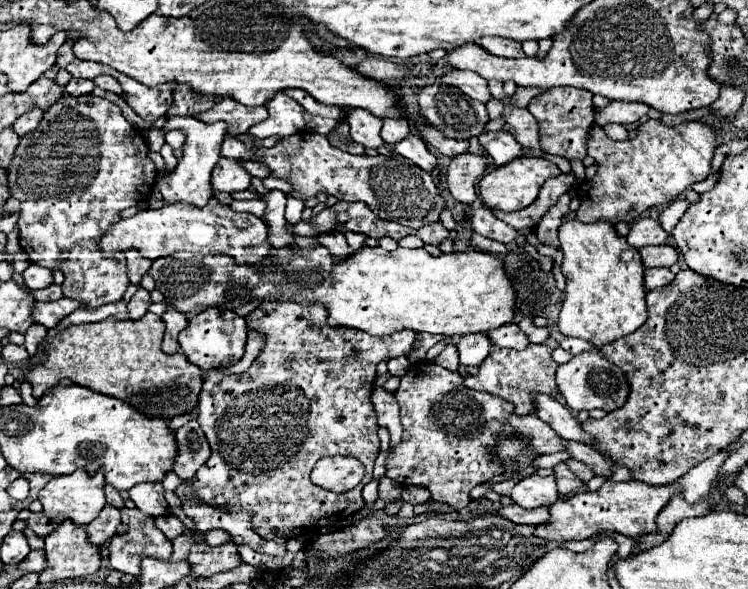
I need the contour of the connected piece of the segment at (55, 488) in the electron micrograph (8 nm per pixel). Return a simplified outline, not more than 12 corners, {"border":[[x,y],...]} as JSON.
{"border":[[105,474],[55,476],[39,502],[47,516],[89,524],[105,506]]}

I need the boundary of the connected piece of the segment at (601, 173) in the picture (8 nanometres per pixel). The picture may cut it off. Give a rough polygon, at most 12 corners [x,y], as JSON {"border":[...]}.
{"border":[[701,122],[589,126],[577,220],[633,224],[709,176]]}

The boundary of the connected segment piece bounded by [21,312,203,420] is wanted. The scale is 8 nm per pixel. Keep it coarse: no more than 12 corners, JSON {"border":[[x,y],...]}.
{"border":[[109,316],[45,338],[25,382],[61,378],[147,416],[197,408],[203,370],[163,320]]}

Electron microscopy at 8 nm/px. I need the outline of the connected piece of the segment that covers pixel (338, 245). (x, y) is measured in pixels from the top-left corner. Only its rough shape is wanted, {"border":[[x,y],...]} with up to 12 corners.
{"border":[[339,230],[321,232],[317,242],[335,258],[349,258],[355,250]]}

